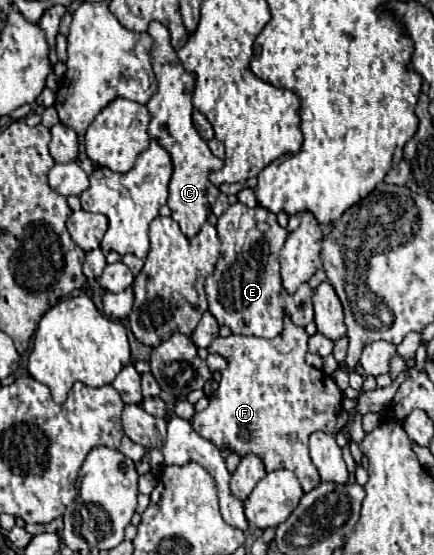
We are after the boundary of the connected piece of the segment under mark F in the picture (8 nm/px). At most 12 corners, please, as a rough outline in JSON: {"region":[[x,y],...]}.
{"region":[[307,332],[231,334],[201,438],[265,472],[319,484],[313,432],[337,432],[343,392],[307,366]]}

